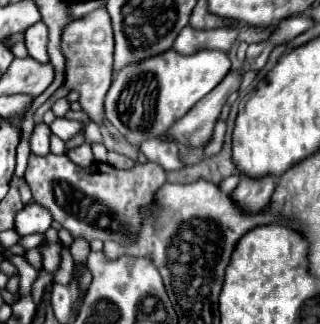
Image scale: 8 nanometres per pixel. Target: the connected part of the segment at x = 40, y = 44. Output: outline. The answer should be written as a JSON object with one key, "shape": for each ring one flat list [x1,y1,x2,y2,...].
{"shape":[[37,22,35,26,25,30,25,46,29,58,37,62,49,62,47,56,47,26,43,22]]}

